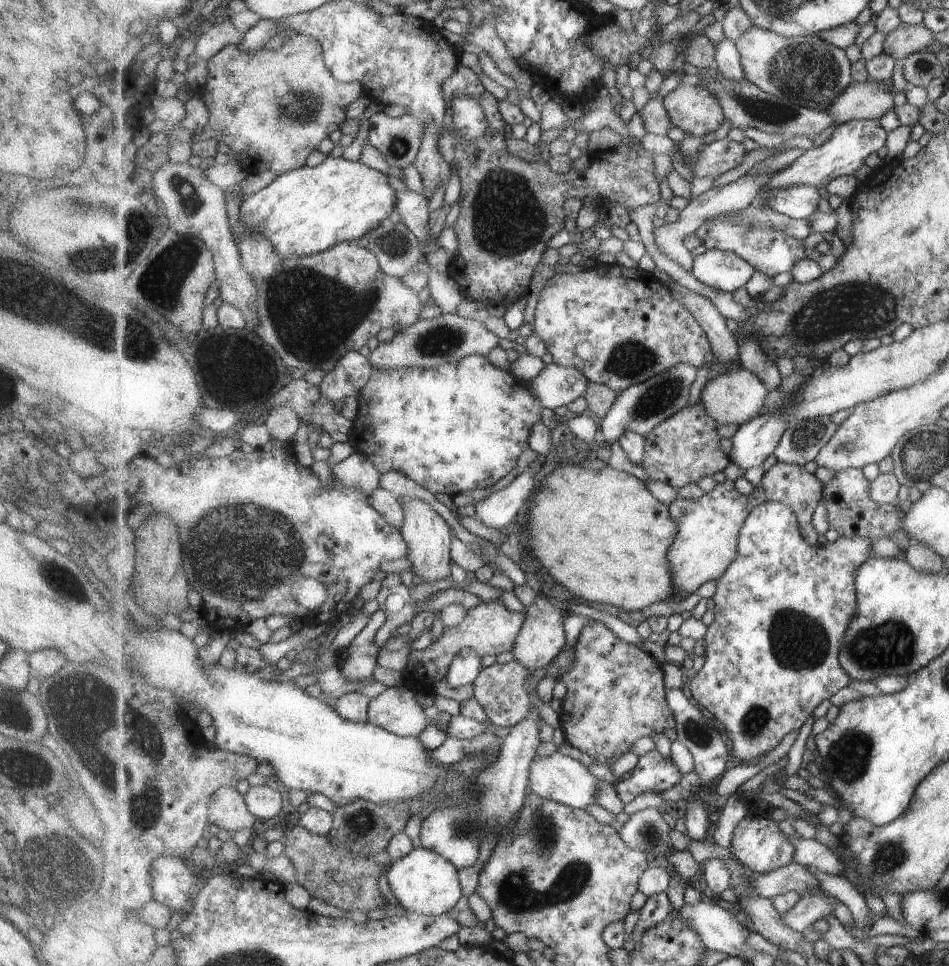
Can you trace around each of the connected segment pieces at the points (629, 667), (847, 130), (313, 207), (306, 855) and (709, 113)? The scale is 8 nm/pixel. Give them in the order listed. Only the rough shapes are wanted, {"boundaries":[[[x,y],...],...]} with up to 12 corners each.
{"boundaries":[[[601,621],[558,706],[569,744],[606,764],[676,730],[664,664]],[[881,120],[835,127],[822,147],[806,151],[762,187],[827,188],[854,176],[872,152],[886,146]],[[328,157],[241,204],[280,258],[357,242],[398,194],[387,174]],[[296,823],[281,842],[297,880],[345,911],[387,906],[388,850],[362,858]],[[701,84],[680,85],[665,105],[673,124],[695,137],[727,121]]]}

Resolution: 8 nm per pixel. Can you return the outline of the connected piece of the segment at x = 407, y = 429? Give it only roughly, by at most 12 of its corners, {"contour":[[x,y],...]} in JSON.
{"contour":[[473,354],[375,367],[348,440],[434,495],[493,487],[543,402]]}

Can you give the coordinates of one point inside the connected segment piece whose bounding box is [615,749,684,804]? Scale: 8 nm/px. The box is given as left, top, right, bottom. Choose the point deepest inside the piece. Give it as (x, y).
(654, 773)

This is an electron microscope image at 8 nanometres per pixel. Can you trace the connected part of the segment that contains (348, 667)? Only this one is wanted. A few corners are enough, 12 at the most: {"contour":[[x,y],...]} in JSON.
{"contour":[[378,609],[351,643],[343,673],[371,679],[380,660],[376,636],[388,621]]}

